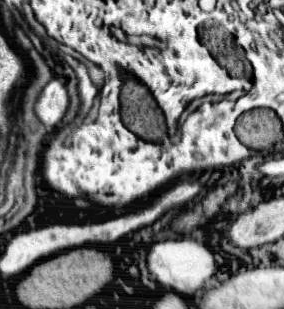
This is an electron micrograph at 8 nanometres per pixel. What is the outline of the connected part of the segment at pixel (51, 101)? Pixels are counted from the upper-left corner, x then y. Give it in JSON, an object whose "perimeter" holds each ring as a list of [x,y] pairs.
{"perimeter":[[[55,79],[41,91],[35,111],[41,119],[41,123],[55,127],[63,121],[67,109],[69,109],[69,93],[67,93],[65,85],[59,79]]]}

